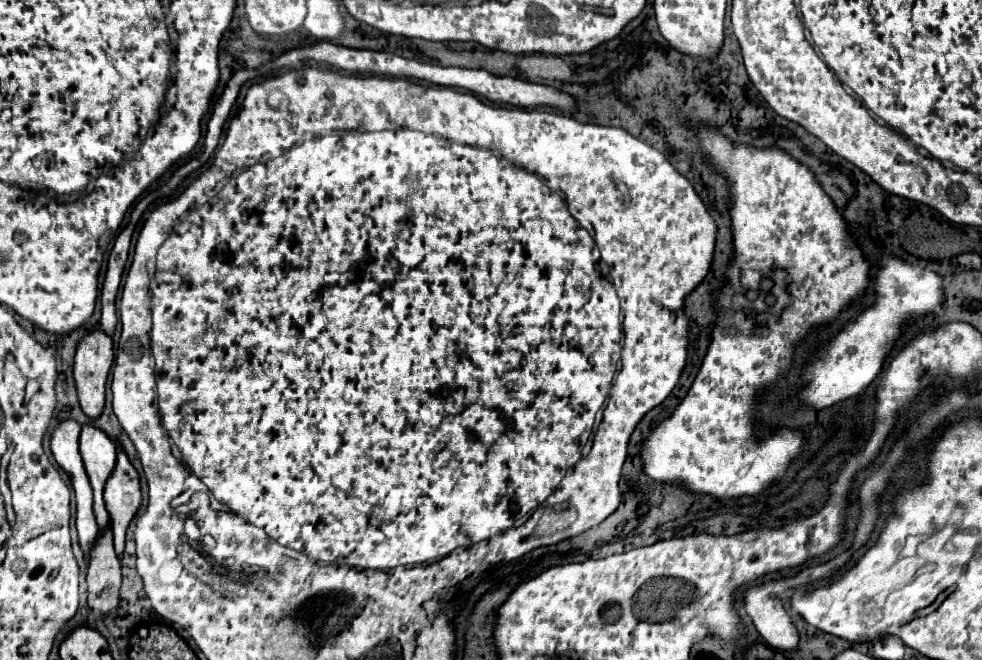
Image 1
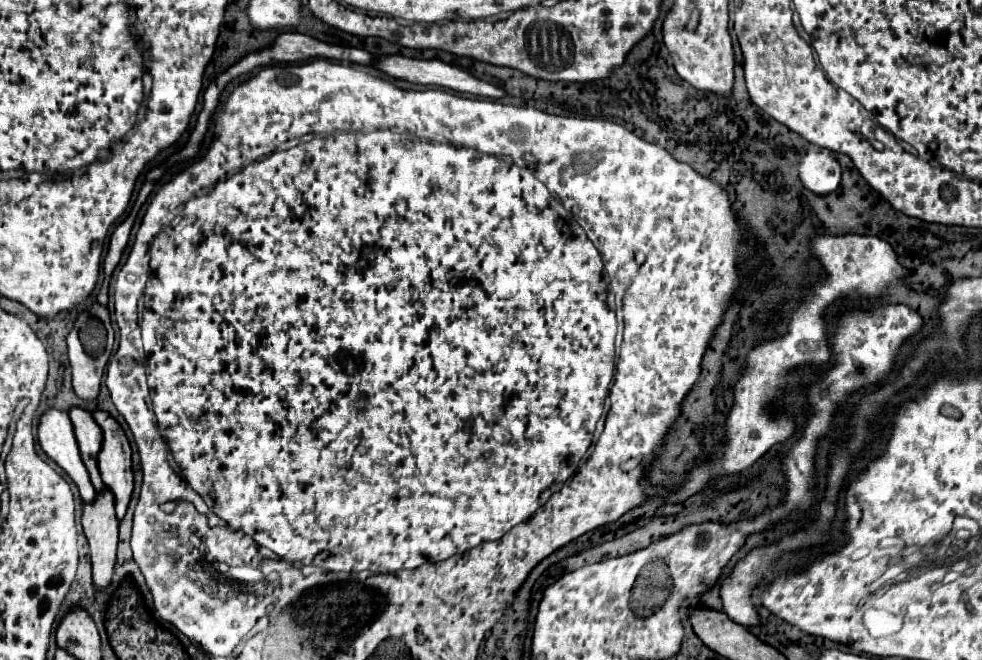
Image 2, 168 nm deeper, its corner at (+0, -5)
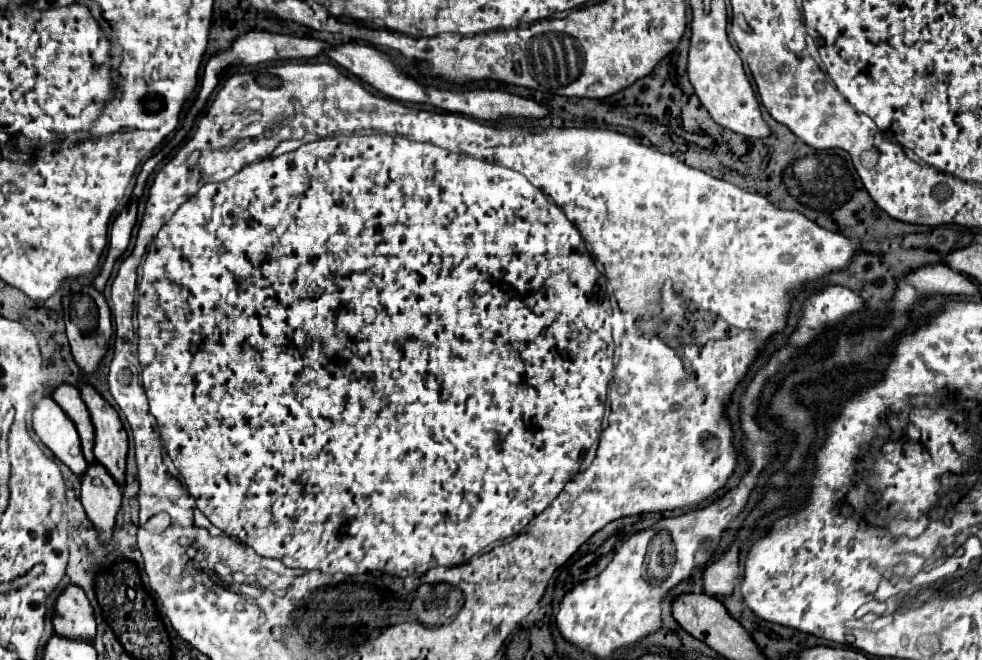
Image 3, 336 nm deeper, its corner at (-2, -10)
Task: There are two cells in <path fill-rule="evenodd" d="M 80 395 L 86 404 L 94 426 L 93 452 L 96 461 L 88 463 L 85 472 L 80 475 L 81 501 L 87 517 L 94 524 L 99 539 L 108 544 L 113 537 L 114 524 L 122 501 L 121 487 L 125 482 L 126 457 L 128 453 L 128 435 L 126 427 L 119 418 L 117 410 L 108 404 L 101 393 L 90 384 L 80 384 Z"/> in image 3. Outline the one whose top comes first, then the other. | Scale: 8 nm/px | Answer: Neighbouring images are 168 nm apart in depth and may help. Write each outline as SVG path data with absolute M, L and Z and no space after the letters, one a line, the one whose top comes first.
M88 383L79 386L81 398L86 404L94 426L94 457L109 470L116 483L123 487L129 448L128 428L123 427L117 410L108 404L97 389Z
M98 461L88 463L79 479L82 485L81 501L86 515L94 524L99 539L108 544L113 537L114 524L120 510L121 486Z

